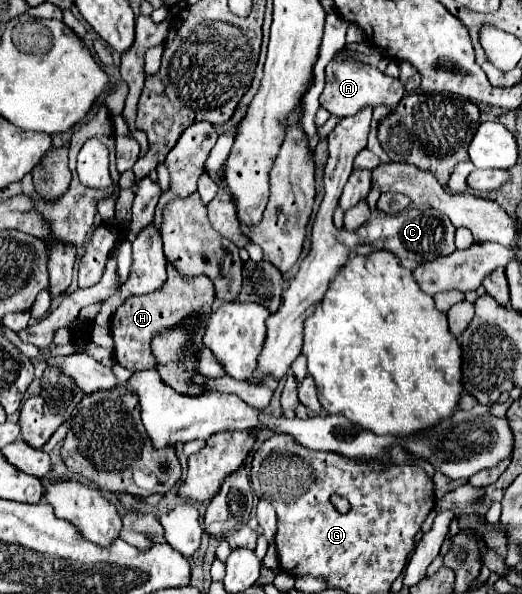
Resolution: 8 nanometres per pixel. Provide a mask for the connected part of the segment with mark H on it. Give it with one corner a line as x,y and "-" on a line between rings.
168,267
168,283
164,283
164,287
160,287
160,291
154,291
150,295
134,295
130,299
124,301
124,305
120,305
116,309
116,313
112,315
110,327
112,327
112,337
114,337
114,359
116,363
120,363
122,367
130,369
130,371
144,371
144,369
156,369
156,359
152,355
152,339
164,331
176,329
184,323
196,323
202,325
208,315
210,315
210,307
214,303
214,291
212,291
212,283
208,283
208,279
200,277
200,279
180,279
180,275
176,275
172,271
172,267

